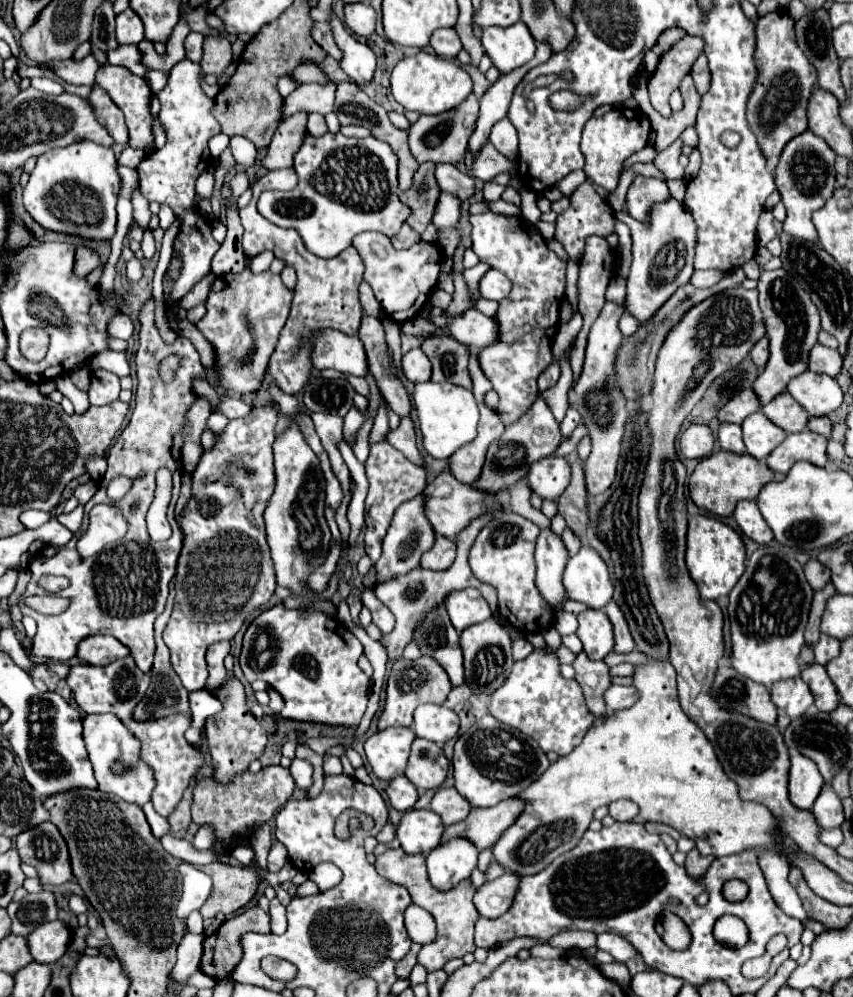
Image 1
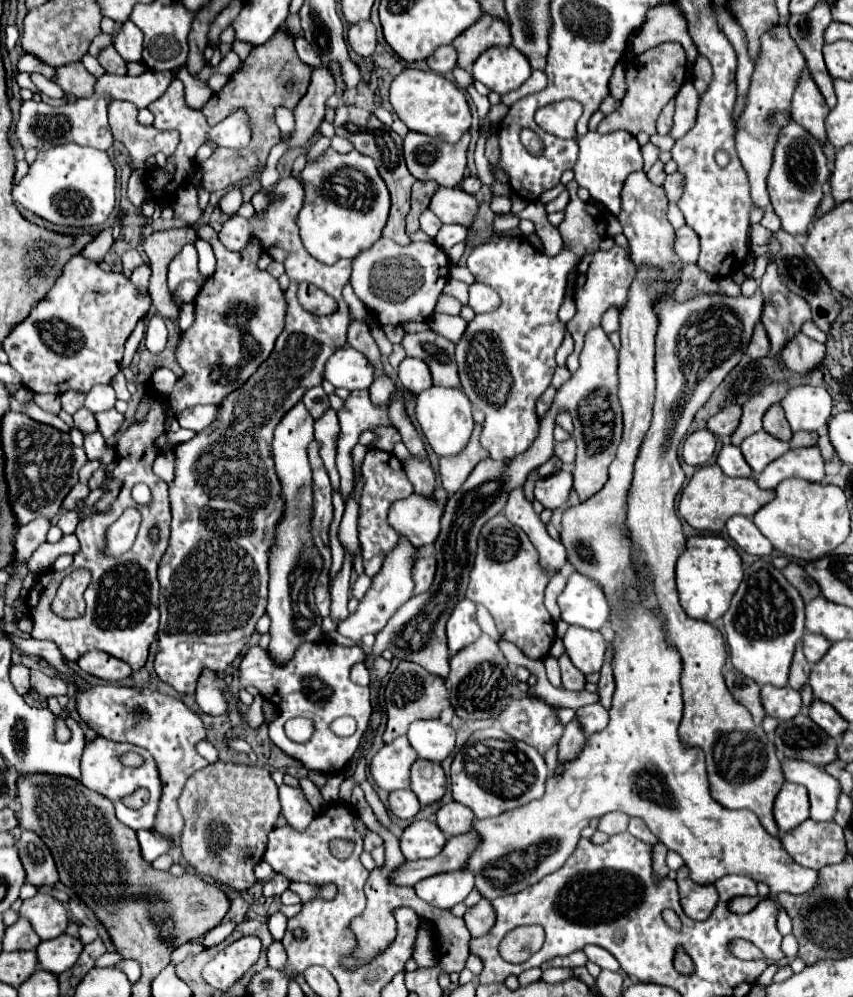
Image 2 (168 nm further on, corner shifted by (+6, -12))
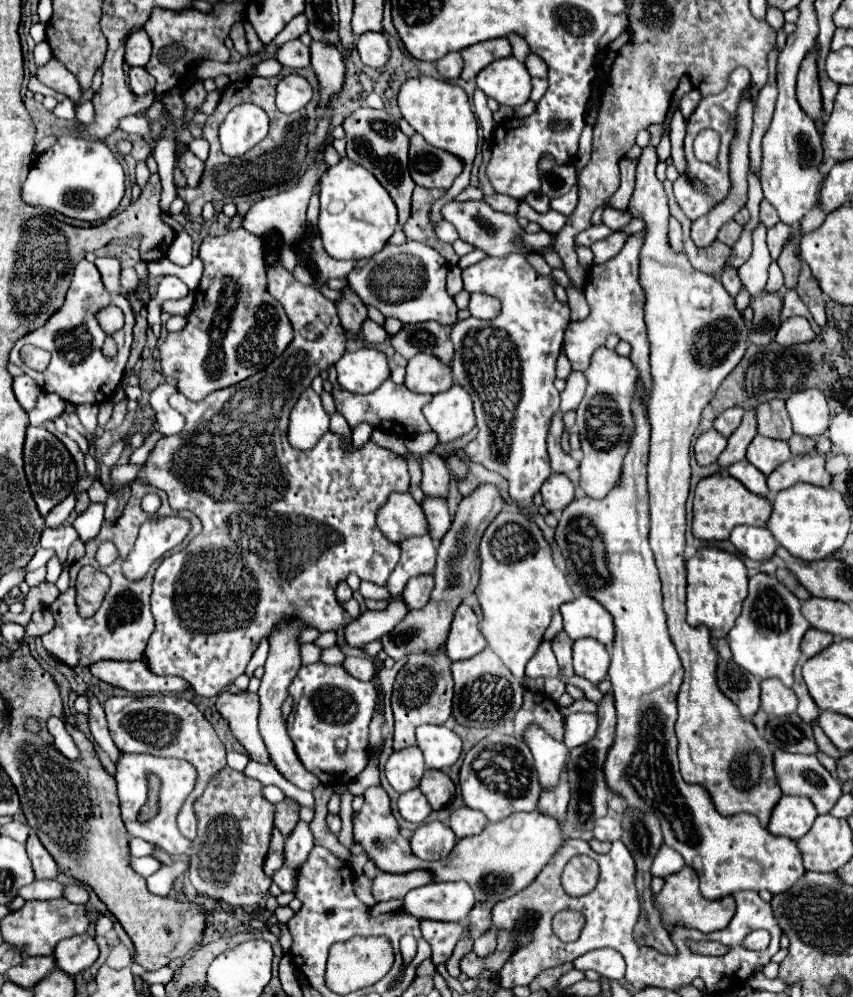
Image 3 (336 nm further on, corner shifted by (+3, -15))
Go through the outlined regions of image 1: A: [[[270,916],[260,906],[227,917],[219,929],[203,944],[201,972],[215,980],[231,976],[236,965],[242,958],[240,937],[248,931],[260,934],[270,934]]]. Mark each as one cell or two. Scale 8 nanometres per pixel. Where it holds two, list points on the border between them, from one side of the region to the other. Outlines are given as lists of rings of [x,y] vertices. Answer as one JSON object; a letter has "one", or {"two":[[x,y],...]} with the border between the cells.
{"A":"one"}

